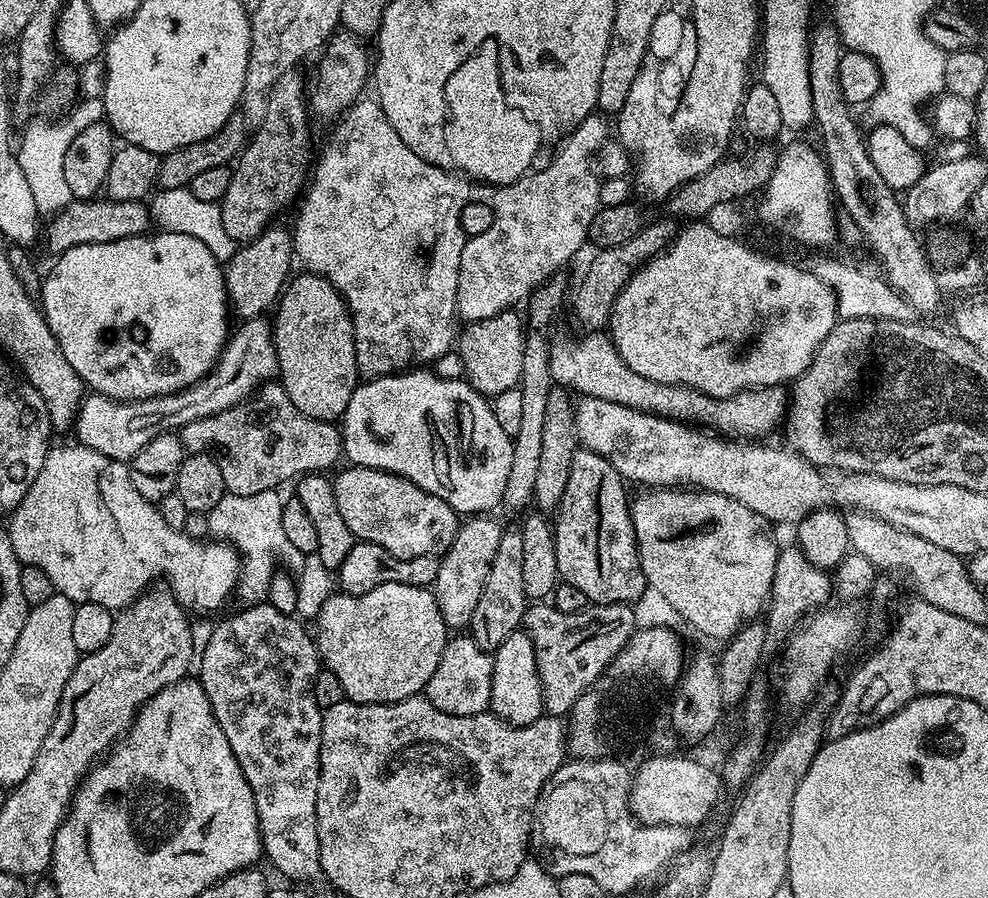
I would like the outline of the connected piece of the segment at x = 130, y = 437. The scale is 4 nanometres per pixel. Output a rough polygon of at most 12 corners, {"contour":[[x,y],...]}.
{"contour":[[264,316],[235,327],[189,388],[85,395],[75,439],[130,462],[163,432],[222,414],[280,370]]}

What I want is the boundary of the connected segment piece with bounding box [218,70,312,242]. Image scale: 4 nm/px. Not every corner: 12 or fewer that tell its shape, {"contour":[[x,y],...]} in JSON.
{"contour":[[306,80],[274,82],[219,202],[234,241],[262,235],[305,187]]}

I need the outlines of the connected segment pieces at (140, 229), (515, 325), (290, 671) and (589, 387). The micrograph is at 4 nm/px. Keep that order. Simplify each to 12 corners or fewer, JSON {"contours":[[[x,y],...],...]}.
{"contours":[[[73,199],[47,221],[52,254],[143,236],[143,199]],[[515,311],[459,333],[464,376],[485,398],[520,383],[525,325]],[[209,631],[200,685],[284,876],[321,875],[313,633]],[[611,335],[552,340],[552,379],[581,397],[764,438],[783,387],[715,400],[630,370]]]}

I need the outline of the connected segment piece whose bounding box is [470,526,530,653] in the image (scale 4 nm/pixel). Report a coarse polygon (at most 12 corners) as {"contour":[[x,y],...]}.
{"contour":[[505,527],[470,625],[495,653],[524,623],[522,534]]}

